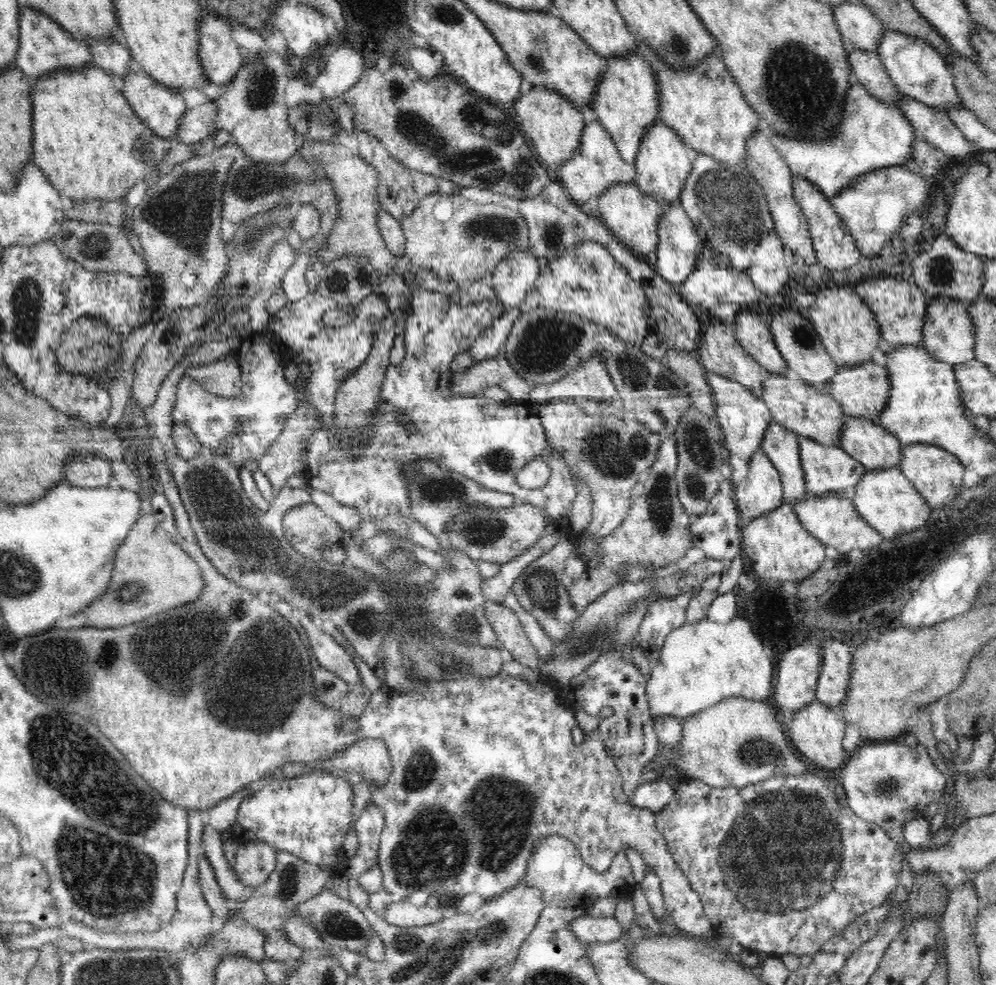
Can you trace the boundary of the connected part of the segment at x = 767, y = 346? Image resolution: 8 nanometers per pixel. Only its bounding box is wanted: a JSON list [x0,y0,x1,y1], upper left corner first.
[736,312,788,375]

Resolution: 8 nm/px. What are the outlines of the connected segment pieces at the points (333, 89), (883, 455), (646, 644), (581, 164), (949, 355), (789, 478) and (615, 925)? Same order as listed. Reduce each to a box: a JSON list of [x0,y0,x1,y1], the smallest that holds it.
[[311,46,362,101],[840,415,903,470],[638,598,686,667],[552,115,636,205],[924,298,976,364],[760,421,806,504],[570,915,624,943]]

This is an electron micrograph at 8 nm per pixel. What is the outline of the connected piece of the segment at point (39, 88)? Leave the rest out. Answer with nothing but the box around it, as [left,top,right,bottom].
[32,64,172,202]

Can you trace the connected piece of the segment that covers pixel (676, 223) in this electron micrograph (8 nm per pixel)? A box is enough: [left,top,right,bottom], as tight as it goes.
[655,202,705,286]

